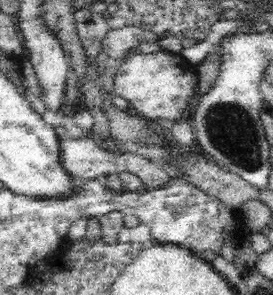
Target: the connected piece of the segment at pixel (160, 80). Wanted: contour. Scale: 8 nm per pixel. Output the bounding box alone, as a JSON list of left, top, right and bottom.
[112,49,198,121]

